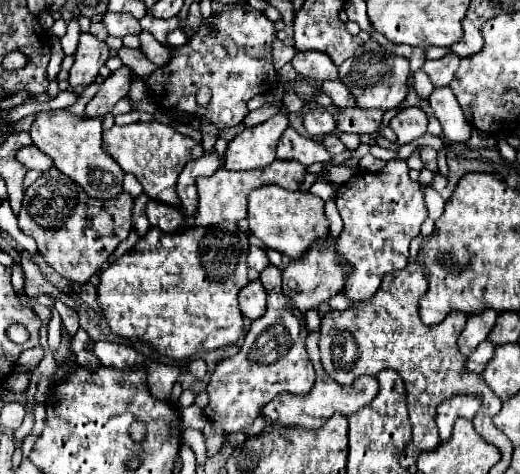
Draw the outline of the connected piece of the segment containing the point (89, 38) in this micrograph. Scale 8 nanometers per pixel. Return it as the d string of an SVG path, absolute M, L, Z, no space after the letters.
M81 33L77 51L73 55L73 67L69 71L69 85L91 85L99 73L99 67L105 65L111 49L105 41L99 41L91 33Z

